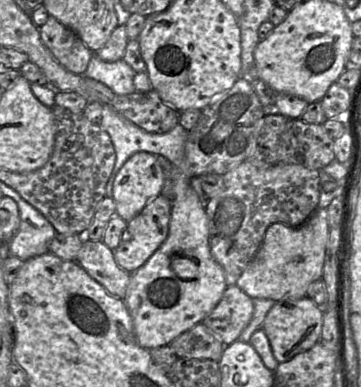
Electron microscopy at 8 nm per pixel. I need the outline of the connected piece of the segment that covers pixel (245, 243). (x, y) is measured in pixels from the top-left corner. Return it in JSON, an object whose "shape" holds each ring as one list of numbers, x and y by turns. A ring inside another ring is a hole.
{"shape":[[245,160,223,175,223,191,205,202,210,249,225,272,228,286,237,280,258,252,266,230,274,223,304,224,319,202,319,170,298,164,253,164]]}

